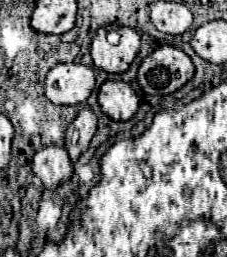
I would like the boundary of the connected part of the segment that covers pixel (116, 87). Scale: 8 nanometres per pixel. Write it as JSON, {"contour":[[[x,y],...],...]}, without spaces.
{"contour":[[[108,80],[100,86],[98,102],[102,112],[112,120],[130,120],[138,110],[138,94],[126,82]]]}

